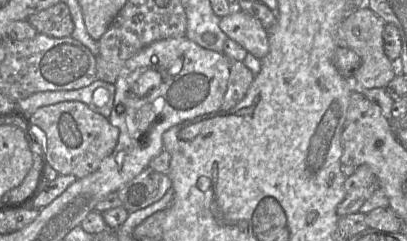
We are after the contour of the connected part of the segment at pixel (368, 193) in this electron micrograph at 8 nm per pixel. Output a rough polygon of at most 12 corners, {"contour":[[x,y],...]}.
{"contour":[[367,165],[344,182],[338,217],[359,212],[380,188]]}

